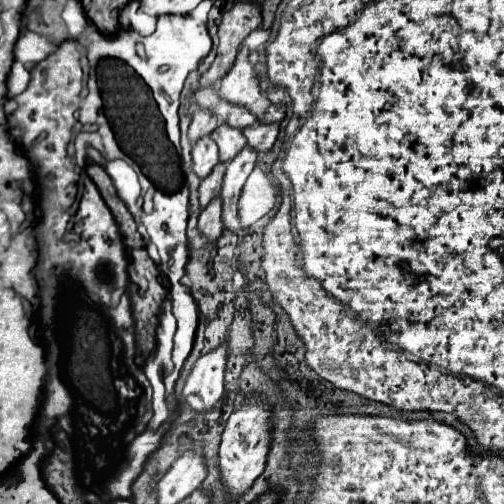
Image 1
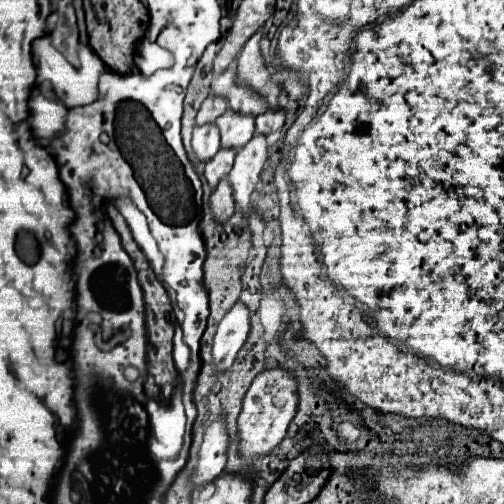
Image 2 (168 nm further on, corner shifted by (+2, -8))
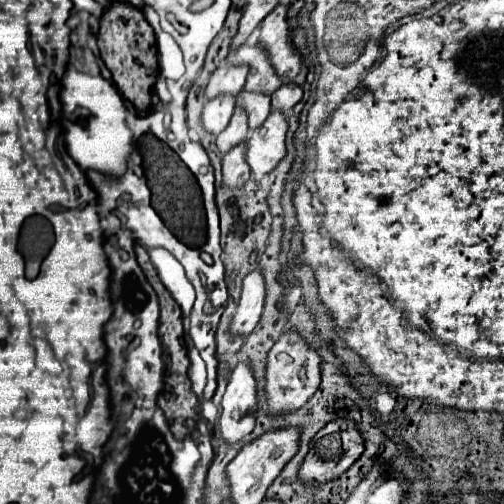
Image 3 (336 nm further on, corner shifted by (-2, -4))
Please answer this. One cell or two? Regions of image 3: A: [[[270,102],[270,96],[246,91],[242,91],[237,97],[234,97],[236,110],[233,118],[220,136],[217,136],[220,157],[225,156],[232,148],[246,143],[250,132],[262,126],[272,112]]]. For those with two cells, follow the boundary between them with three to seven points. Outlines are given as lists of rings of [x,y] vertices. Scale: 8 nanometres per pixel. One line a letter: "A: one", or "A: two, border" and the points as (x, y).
A: two, border (236, 110), (239, 109), (244, 112), (245, 122), (251, 131)

